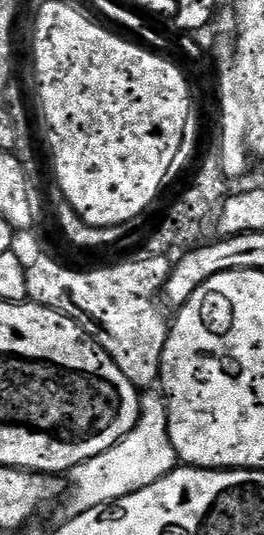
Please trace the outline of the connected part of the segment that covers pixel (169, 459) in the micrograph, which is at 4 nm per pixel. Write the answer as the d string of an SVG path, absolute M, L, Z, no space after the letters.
M146 390L138 402L138 421L116 446L96 454L88 462L76 466L68 474L68 495L65 497L67 517L79 516L101 504L111 504L144 486L152 486L179 467L180 461L168 434L168 410L161 391Z

